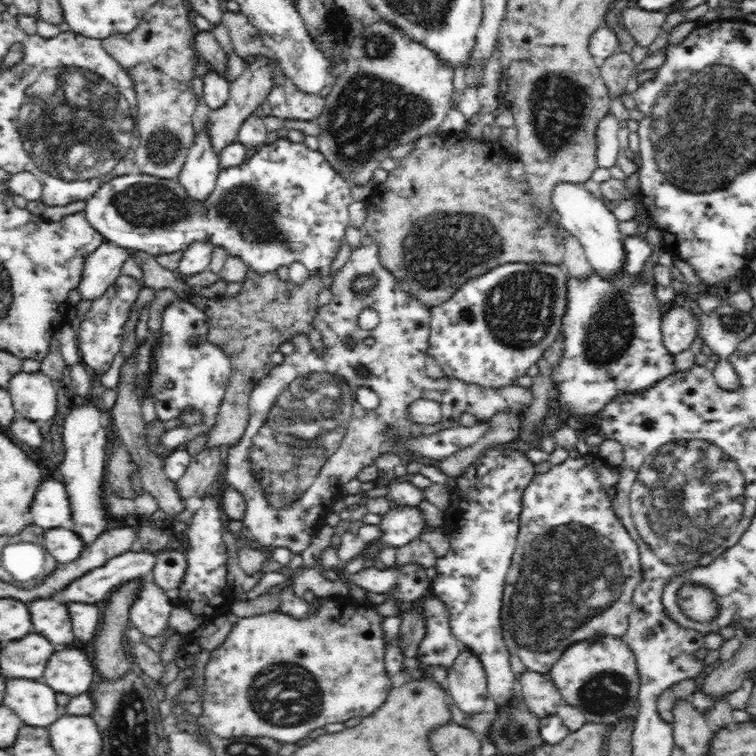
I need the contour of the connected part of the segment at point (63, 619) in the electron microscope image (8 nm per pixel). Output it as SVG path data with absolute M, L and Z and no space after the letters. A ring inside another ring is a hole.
M34 600L30 606L32 606L32 624L34 624L34 630L38 634L44 634L46 638L52 638L52 642L56 642L56 644L70 644L74 640L68 607L64 602L58 604L54 600Z

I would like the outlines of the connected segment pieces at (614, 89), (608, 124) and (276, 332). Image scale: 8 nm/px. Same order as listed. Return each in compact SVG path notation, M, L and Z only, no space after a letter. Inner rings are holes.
M624 51L614 52L600 63L603 82L608 88L611 99L620 97L626 92L628 80L638 74L636 66L631 55Z
M608 114L600 120L600 124L596 128L596 159L598 167L610 169L617 164L620 152L618 130L623 126L623 123L612 114Z
M251 269L246 272L246 280L236 296L220 296L210 300L212 302L208 304L208 308L199 309L205 314L208 325L207 339L225 352L231 365L231 375L204 449L230 447L240 442L248 426L248 402L252 388L258 385L259 380L275 365L269 354L278 351L281 343L290 340L290 335L311 328L308 318L312 318L314 306L314 300L310 298L308 302L308 294L304 294L298 284L290 280L284 282L279 277L271 279L269 273L260 277Z

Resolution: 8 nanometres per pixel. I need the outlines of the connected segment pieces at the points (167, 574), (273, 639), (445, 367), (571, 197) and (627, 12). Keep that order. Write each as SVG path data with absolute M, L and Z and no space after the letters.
M157 552L153 573L155 584L167 593L174 594L183 584L188 569L186 554L183 552Z
M324 597L324 602L326 604L319 608L322 612L316 611L318 606L311 606L304 620L282 612L237 619L222 646L210 652L210 660L204 668L199 722L205 729L220 738L270 737L281 743L296 742L324 724L344 723L349 718L371 715L387 699L393 687L384 666L387 646L381 627L383 617L372 604L359 606L352 602L350 608L356 609L354 622L350 622L348 608L344 624L332 624L336 614L326 614L326 608L336 608L336 602L330 597Z
M509 262L472 278L440 306L429 310L429 346L426 356L438 361L444 377L458 378L466 384L484 388L511 386L526 375L545 350L558 338L564 314L568 310L568 272L566 266L541 262Z
M562 182L552 194L552 206L556 208L555 218L561 228L566 230L570 239L578 240L582 245L593 272L608 280L618 278L626 266L624 235L620 232L618 219L606 207L603 198L595 198L583 185Z
M626 7L622 11L624 28L628 30L637 45L646 48L658 38L667 16L666 12L646 12L635 7Z

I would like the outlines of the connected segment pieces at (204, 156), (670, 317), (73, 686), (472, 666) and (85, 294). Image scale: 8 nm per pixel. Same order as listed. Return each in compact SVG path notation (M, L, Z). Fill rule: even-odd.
M204 127L193 140L179 181L186 188L186 194L192 199L204 201L213 190L219 171L220 160L210 143L208 129Z
M672 306L661 316L664 346L673 355L686 350L698 337L698 317L684 306Z
M64 650L56 652L56 658L48 662L44 682L48 682L48 686L52 686L56 692L70 696L90 693L94 670L91 654L84 654L80 650Z
M462 648L452 666L447 667L448 690L464 714L472 716L487 709L487 678L479 658Z
M110 241L100 243L84 264L82 279L77 291L81 299L93 301L100 298L120 276L120 268L132 251Z

